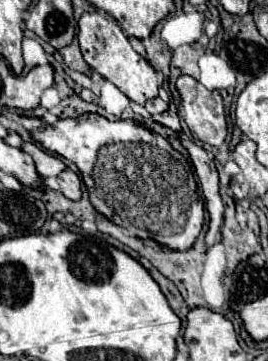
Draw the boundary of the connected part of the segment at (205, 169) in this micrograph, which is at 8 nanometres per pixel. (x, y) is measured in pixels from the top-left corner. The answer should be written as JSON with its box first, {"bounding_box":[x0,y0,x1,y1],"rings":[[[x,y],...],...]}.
{"bounding_box":[181,139,223,247],"rings":[[[181,139],[183,147],[189,151],[189,159],[195,165],[195,171],[199,175],[199,183],[201,183],[201,191],[207,203],[207,211],[209,211],[209,233],[205,237],[207,247],[215,241],[215,233],[221,229],[223,225],[223,201],[219,195],[219,177],[217,177],[217,169],[213,159],[205,153],[203,147],[195,145],[189,139]]]}

